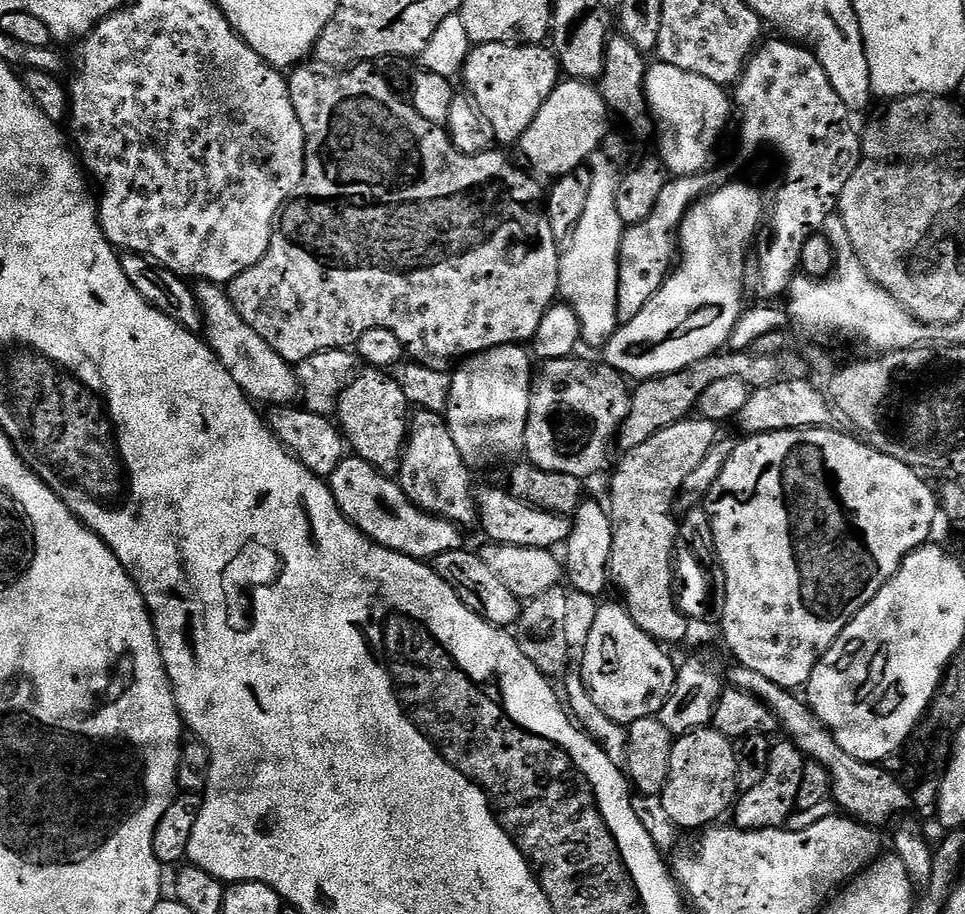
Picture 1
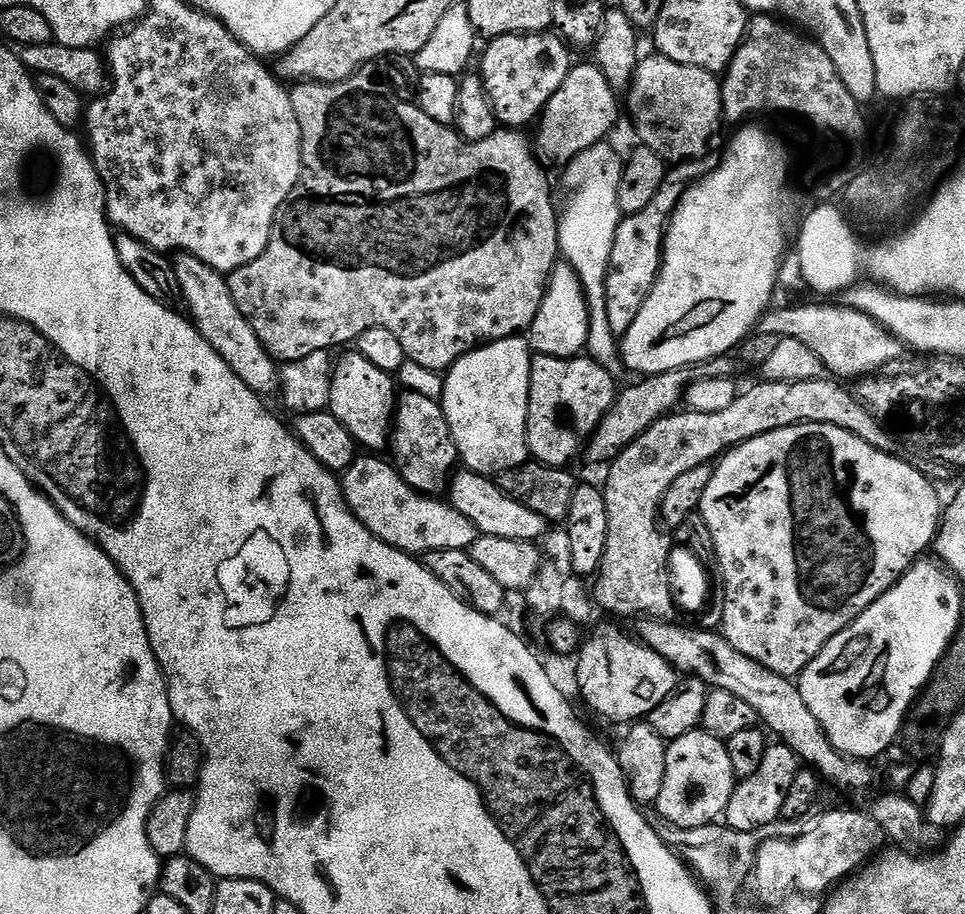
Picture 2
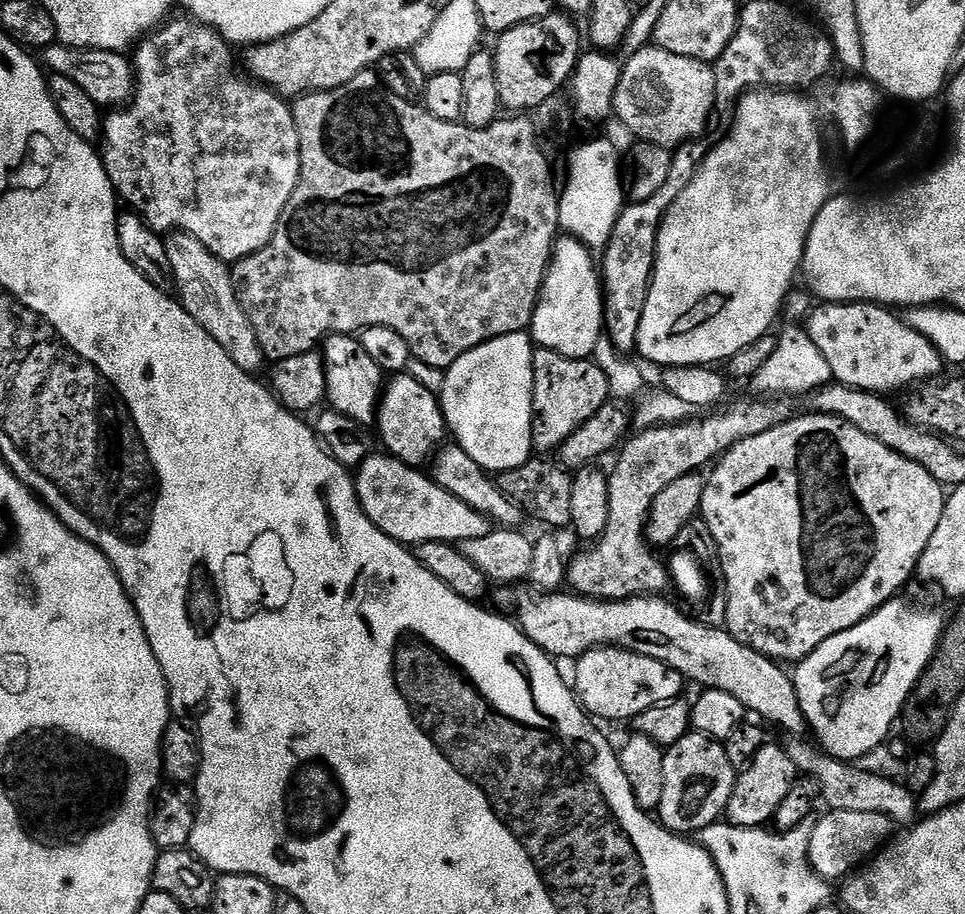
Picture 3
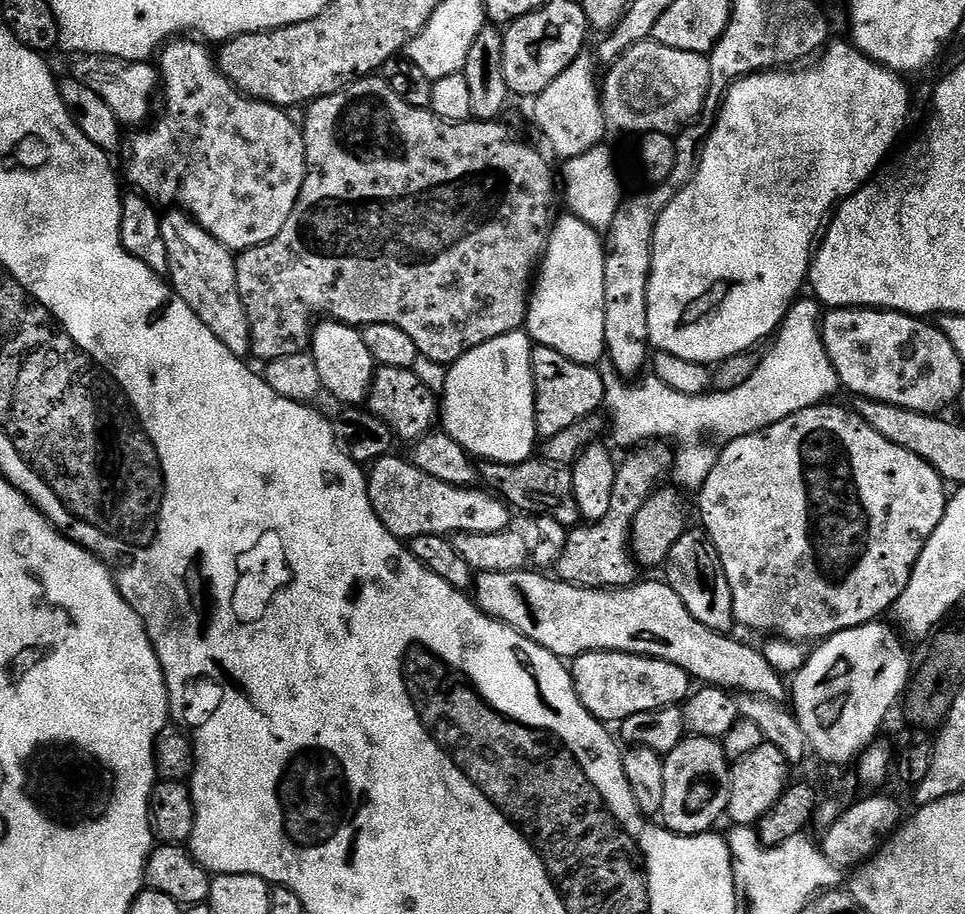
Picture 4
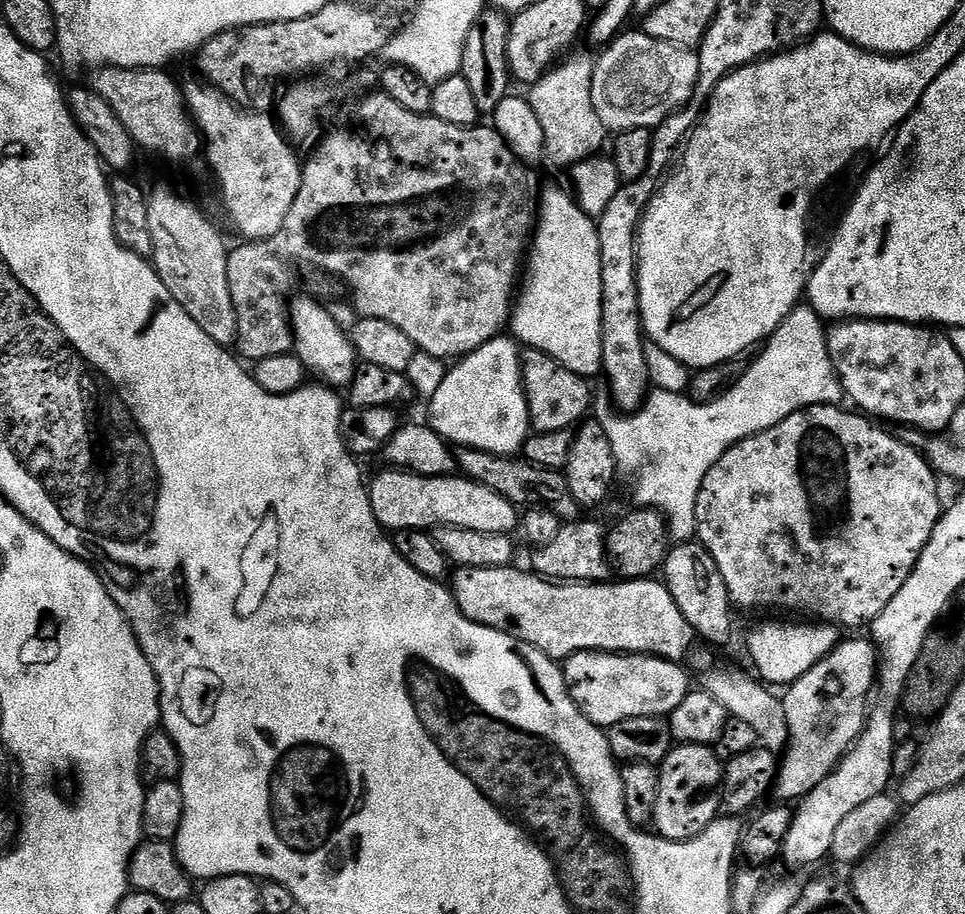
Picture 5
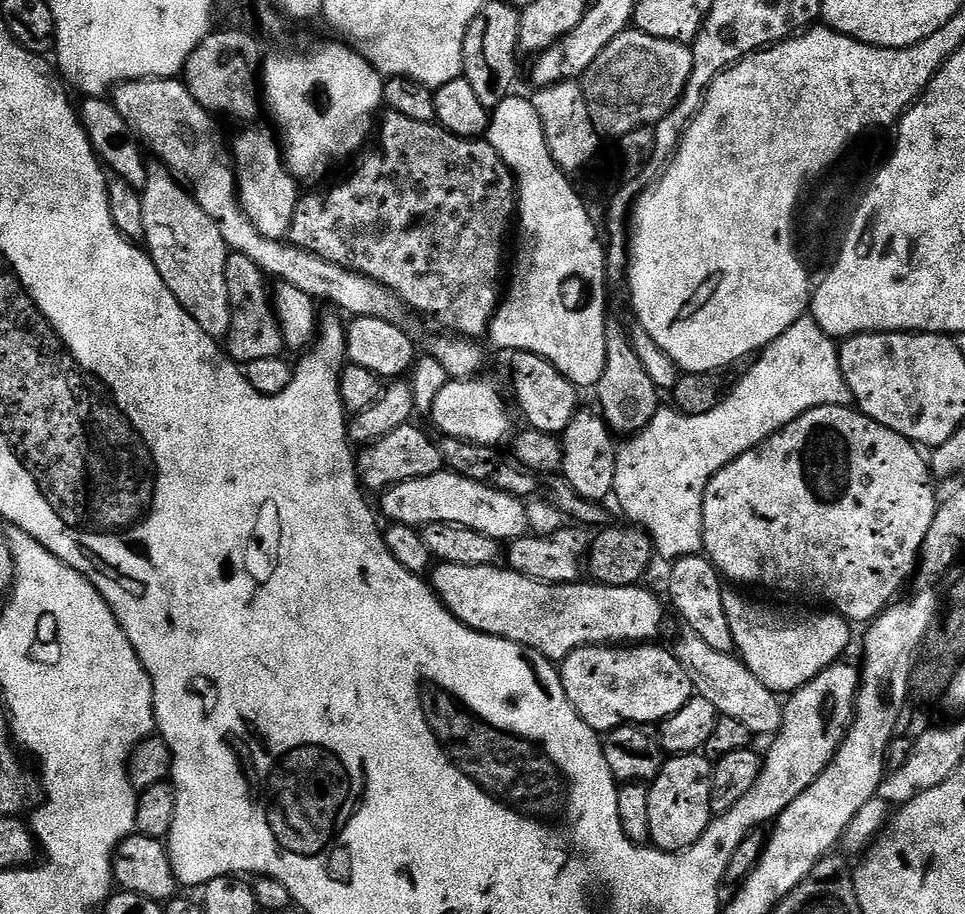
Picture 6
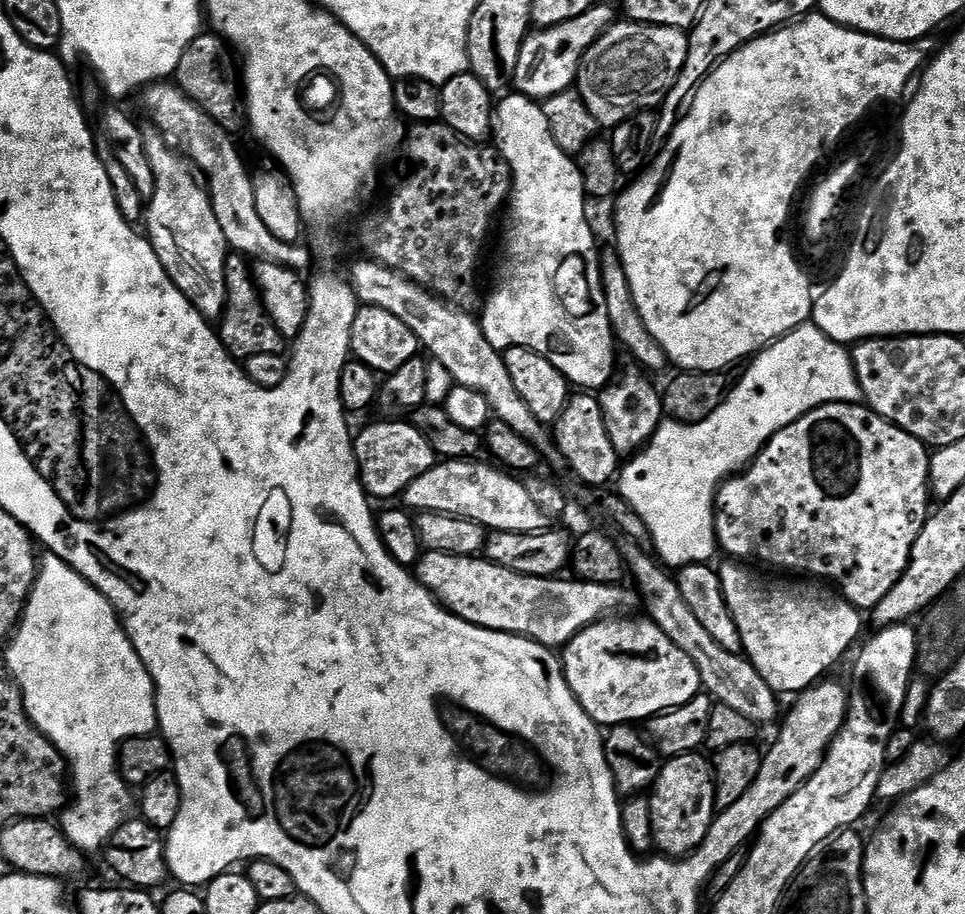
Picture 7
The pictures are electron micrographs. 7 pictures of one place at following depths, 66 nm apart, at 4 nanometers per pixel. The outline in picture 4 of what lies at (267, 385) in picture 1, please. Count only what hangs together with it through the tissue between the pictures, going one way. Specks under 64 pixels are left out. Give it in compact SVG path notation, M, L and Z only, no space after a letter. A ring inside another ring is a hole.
M168 210L160 216L162 242L166 242L166 254L170 258L168 276L173 292L177 292L202 318L202 323L230 354L241 358L252 351L250 330L246 322L246 310L242 310L242 302L238 298L238 282L236 281L236 256L228 251L222 242L218 242L202 226L192 221L192 217L183 210Z

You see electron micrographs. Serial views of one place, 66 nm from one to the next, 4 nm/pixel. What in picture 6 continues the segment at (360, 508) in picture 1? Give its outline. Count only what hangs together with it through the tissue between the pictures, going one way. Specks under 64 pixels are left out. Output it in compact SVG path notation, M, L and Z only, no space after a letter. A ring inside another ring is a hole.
M451 470L435 472L385 488L379 500L379 511L382 516L384 511L385 521L405 524L411 528L423 529L425 524L457 524L486 534L498 542L511 542L530 532L523 499L491 488L488 484L474 482Z

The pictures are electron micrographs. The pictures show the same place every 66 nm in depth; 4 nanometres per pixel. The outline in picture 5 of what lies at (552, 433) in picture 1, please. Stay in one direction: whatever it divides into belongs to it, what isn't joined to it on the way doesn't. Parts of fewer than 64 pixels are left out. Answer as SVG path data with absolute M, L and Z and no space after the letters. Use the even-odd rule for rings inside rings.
M525 347L523 349L522 363L528 415L531 427L536 432L571 429L589 415L594 404L594 391L592 392L591 386L588 385L591 383L585 377L566 370L566 366L562 366L557 360L550 358L545 352L539 352L536 348Z

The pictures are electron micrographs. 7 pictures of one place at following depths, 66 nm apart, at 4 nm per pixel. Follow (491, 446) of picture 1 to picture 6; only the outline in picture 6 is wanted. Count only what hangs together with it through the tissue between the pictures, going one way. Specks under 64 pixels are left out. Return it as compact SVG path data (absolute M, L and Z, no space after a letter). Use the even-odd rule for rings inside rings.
M484 378L449 379L434 399L430 417L441 428L444 436L467 440L470 444L496 446L499 440L509 439L508 431L512 428L512 420L508 417L508 408L504 405L499 390L490 381L480 379Z

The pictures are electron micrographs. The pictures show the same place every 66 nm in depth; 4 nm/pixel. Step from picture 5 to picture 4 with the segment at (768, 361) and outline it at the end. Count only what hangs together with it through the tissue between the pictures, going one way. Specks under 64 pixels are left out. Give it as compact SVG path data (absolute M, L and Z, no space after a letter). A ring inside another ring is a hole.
M797 299L796 303L788 309L788 313L784 315L784 320L771 341L772 349L761 355L758 370L754 370L753 376L748 381L742 382L738 390L729 392L712 390L702 396L678 394L678 390L670 390L666 382L662 382L657 376L651 374L645 375L645 380L640 380L637 384L627 384L620 377L623 376L621 369L616 368L607 358L601 360L598 367L604 387L602 408L606 413L607 423L610 425L610 436L612 432L613 438L624 447L624 450L631 450L645 442L671 442L676 447L674 477L676 476L677 482L675 483L681 489L699 490L706 482L710 470L714 470L718 455L715 447L708 448L707 442L704 441L707 436L712 440L720 440L719 442L736 440L740 436L749 436L751 432L763 432L771 424L777 424L802 410L831 401L835 397L832 395L838 390L841 391L842 385L834 362L830 360L830 354L827 353L826 346L823 344L822 308L815 299L804 299Z

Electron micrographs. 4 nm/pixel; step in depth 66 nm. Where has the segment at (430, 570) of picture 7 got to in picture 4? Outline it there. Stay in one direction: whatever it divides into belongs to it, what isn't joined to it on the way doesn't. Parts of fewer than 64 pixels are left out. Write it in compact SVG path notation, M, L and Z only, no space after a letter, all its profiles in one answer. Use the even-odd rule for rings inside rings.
M521 570L506 574L481 572L474 580L474 603L490 619L510 626L518 634L530 638L530 642L561 658L584 656L587 652L628 652L631 656L649 656L652 660L670 662L686 670L693 681L700 680L696 682L703 682L708 686L745 696L760 696L764 700L780 702L785 699L785 677L776 672L770 662L766 662L759 647L751 648L740 640L731 640L731 635L702 626L702 622L698 622L694 614L686 610L686 602L682 602L682 598L678 598L675 590L663 579L643 580L629 584L627 588L583 588L553 578L540 570Z

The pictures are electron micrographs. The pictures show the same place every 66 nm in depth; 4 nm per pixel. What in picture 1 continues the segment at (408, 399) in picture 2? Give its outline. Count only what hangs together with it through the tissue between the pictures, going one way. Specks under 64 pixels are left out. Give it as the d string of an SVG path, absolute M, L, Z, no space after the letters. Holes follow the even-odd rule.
M421 408L411 413L408 439L400 454L398 483L400 489L424 512L441 516L461 529L475 525L478 520L476 492L472 488L471 469L450 434L447 419L434 410Z

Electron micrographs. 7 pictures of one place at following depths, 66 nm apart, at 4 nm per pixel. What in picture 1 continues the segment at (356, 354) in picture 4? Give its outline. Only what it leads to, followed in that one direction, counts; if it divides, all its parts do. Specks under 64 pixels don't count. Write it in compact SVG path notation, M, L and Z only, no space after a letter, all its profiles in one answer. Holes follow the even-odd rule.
M365 367L352 377L352 383L340 396L336 407L338 427L344 433L347 447L379 472L392 474L400 467L400 454L408 439L410 403L401 381L379 368Z

